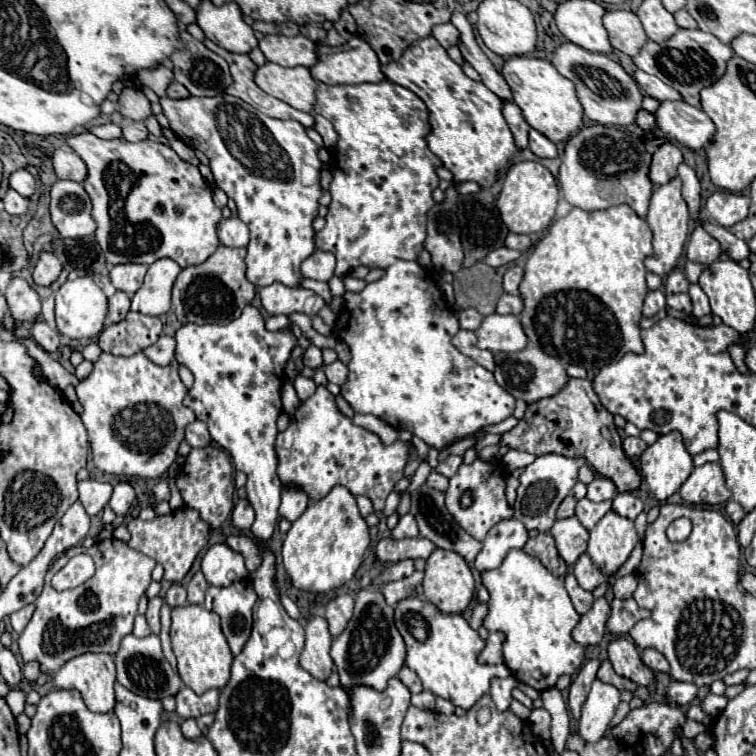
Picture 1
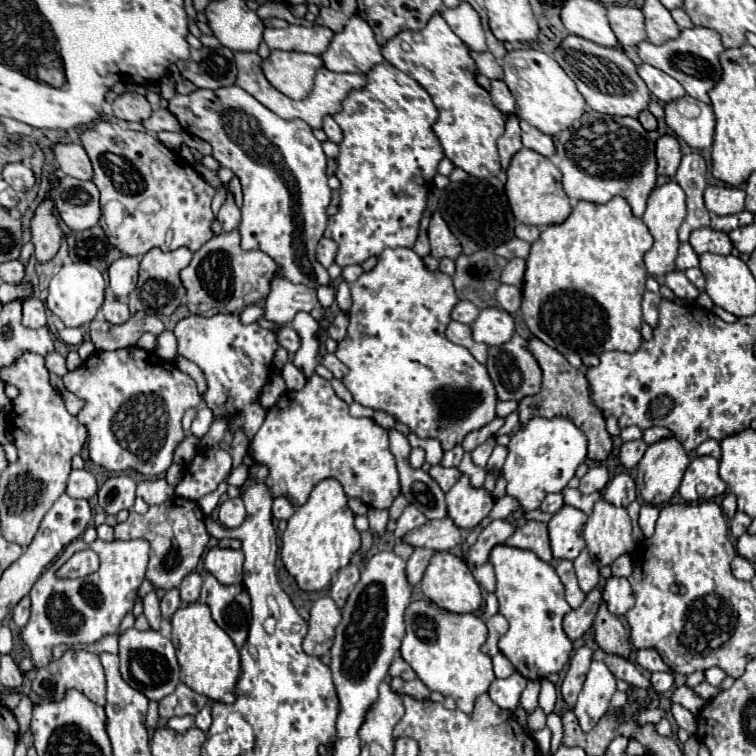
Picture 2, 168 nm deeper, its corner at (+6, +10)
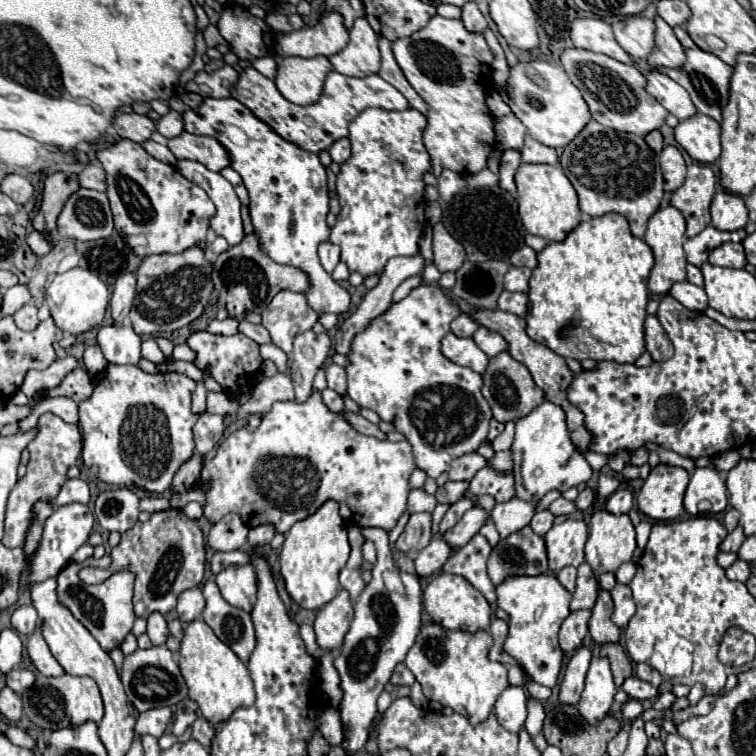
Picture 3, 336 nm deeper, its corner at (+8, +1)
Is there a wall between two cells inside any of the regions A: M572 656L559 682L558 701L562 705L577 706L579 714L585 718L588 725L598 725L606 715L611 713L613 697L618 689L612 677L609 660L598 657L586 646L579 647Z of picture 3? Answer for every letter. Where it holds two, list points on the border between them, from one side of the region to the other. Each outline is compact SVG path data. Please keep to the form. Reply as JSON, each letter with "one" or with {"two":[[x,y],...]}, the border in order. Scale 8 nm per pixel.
{"A":{"two":[[595,654],[590,660],[577,705]]}}

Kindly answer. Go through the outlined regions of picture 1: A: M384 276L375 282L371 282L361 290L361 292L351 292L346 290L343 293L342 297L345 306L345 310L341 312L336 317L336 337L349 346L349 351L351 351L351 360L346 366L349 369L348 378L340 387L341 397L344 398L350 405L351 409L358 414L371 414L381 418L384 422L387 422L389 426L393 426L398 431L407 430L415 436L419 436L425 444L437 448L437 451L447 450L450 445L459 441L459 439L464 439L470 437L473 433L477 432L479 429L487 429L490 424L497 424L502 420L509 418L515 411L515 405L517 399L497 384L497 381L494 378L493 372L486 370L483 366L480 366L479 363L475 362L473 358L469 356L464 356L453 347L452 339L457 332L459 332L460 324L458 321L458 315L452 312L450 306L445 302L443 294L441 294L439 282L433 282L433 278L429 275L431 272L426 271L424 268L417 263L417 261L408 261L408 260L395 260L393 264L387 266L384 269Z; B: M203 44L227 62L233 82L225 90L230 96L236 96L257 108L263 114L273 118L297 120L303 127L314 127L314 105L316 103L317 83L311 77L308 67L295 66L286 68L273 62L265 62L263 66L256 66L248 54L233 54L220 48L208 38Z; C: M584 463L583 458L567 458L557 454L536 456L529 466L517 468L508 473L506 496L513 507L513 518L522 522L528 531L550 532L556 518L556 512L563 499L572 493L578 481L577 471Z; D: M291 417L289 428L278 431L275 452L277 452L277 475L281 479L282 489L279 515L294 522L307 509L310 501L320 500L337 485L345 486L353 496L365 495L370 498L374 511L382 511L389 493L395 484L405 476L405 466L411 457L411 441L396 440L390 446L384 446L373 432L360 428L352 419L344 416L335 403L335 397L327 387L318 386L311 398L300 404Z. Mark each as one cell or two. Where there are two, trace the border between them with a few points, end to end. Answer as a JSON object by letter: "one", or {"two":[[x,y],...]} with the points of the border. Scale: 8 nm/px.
{"A":"one","B":{"two":[[257,66],[253,73],[253,80],[265,92],[300,111],[312,113]]},"C":{"two":[[524,468],[518,477],[518,486],[515,490],[513,505]]},"D":{"two":[[282,487],[297,485],[308,495],[310,500]]}}

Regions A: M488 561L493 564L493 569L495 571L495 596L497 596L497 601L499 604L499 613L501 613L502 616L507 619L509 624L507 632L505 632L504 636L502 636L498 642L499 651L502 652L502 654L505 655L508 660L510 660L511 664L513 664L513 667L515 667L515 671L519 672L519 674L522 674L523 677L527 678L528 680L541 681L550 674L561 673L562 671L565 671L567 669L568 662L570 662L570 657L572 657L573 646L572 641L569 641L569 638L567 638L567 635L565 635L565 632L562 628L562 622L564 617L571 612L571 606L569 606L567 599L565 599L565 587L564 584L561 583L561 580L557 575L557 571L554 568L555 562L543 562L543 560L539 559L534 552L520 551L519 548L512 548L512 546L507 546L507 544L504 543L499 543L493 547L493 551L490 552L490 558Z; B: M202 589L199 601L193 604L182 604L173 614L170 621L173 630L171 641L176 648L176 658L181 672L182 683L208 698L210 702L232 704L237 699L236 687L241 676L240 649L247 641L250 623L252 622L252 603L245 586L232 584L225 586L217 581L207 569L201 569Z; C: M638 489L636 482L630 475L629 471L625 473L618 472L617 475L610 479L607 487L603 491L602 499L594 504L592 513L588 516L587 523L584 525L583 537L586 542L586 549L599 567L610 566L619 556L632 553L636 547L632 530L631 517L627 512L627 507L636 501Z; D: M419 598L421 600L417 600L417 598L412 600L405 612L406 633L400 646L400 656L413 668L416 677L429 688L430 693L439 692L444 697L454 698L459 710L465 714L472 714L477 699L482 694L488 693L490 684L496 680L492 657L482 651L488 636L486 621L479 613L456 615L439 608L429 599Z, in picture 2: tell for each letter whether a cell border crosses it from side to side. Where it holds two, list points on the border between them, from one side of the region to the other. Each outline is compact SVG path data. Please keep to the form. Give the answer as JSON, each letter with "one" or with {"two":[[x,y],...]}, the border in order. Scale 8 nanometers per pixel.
{"A":"one","B":{"two":[[198,601],[201,601],[209,608],[211,618],[239,649]]},"C":{"two":[[602,499],[604,498],[626,509]]},"D":"one"}

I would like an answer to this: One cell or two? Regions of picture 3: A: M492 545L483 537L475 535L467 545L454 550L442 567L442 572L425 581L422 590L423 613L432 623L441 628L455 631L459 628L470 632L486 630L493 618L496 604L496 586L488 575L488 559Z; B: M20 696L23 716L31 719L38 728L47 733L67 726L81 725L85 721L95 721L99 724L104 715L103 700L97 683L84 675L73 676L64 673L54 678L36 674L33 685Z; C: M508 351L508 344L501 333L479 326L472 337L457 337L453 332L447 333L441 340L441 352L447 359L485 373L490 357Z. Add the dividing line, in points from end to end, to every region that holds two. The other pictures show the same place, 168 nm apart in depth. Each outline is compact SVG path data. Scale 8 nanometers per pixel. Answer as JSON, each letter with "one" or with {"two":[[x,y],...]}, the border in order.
{"A":{"two":[[442,572],[459,574],[468,580],[493,607]]},"B":"one","C":{"two":[[472,337],[474,343],[489,358]]}}

